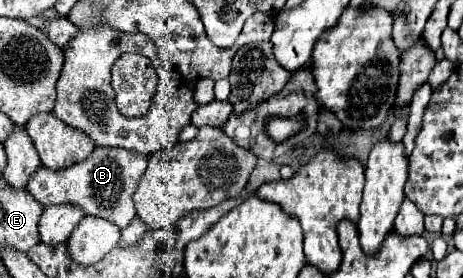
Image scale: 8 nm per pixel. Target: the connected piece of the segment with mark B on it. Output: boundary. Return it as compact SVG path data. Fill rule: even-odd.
M97 147L85 161L75 163L67 169L47 169L39 167L27 183L29 193L43 205L55 205L55 203L73 203L81 205L87 215L103 217L113 221L117 227L127 227L131 219L135 217L133 207L133 191L141 179L141 175L147 169L147 155L133 153L129 149L119 147Z

